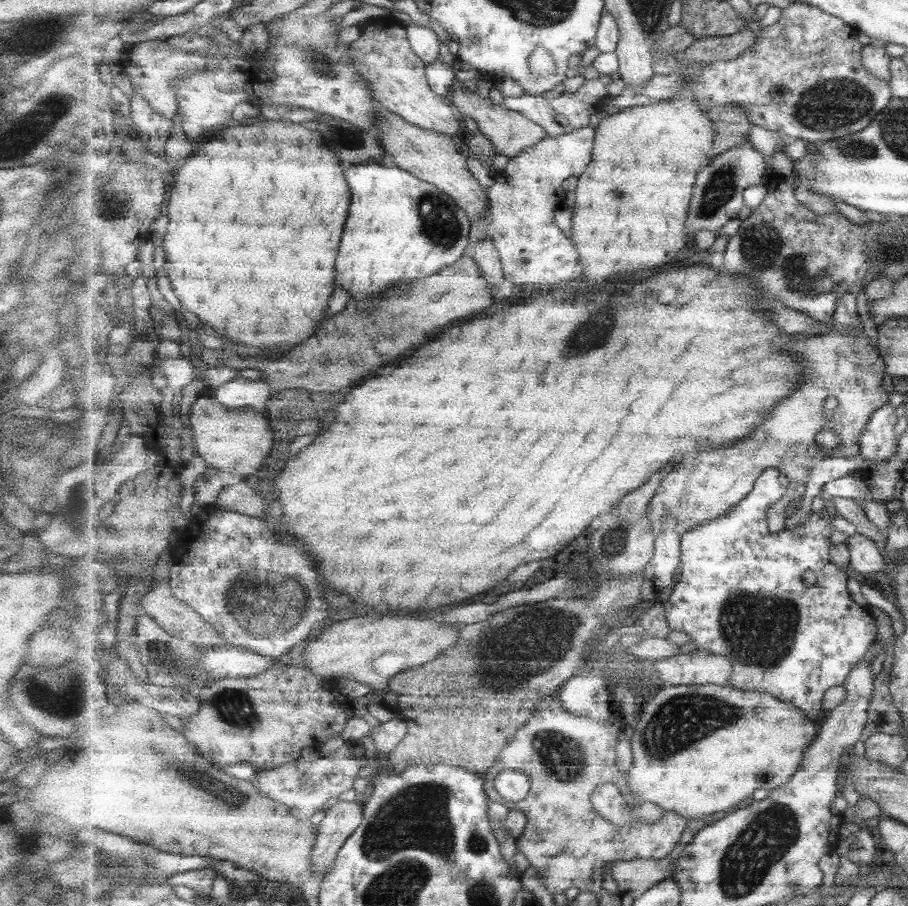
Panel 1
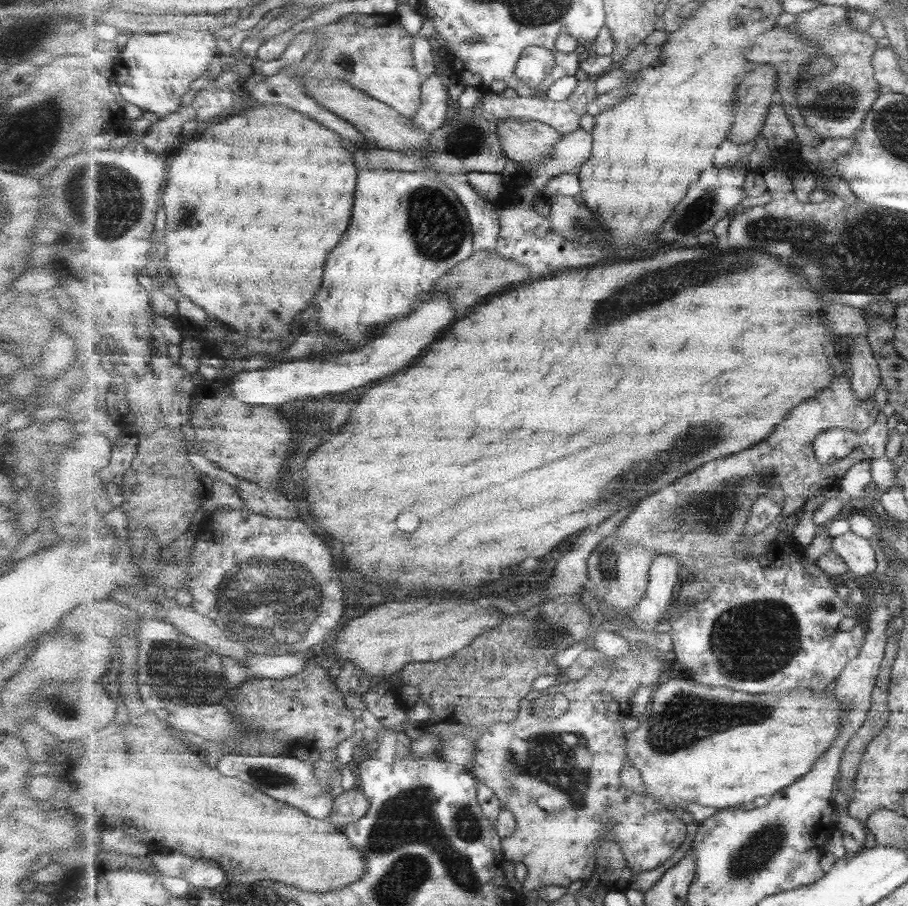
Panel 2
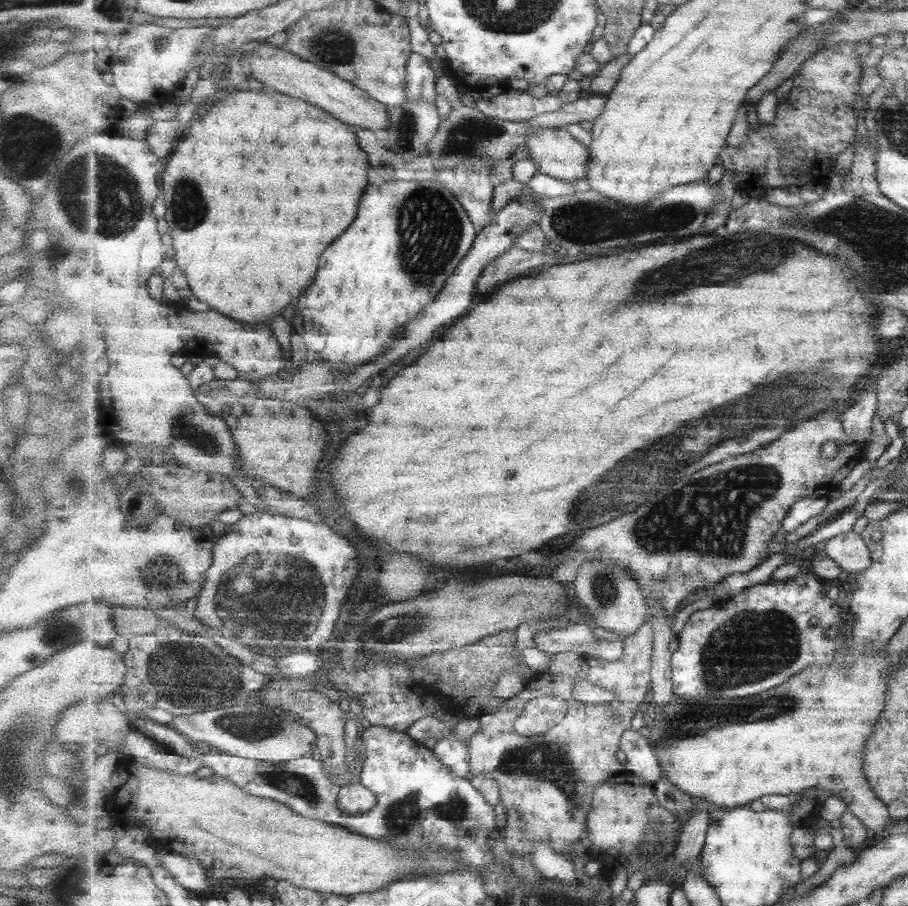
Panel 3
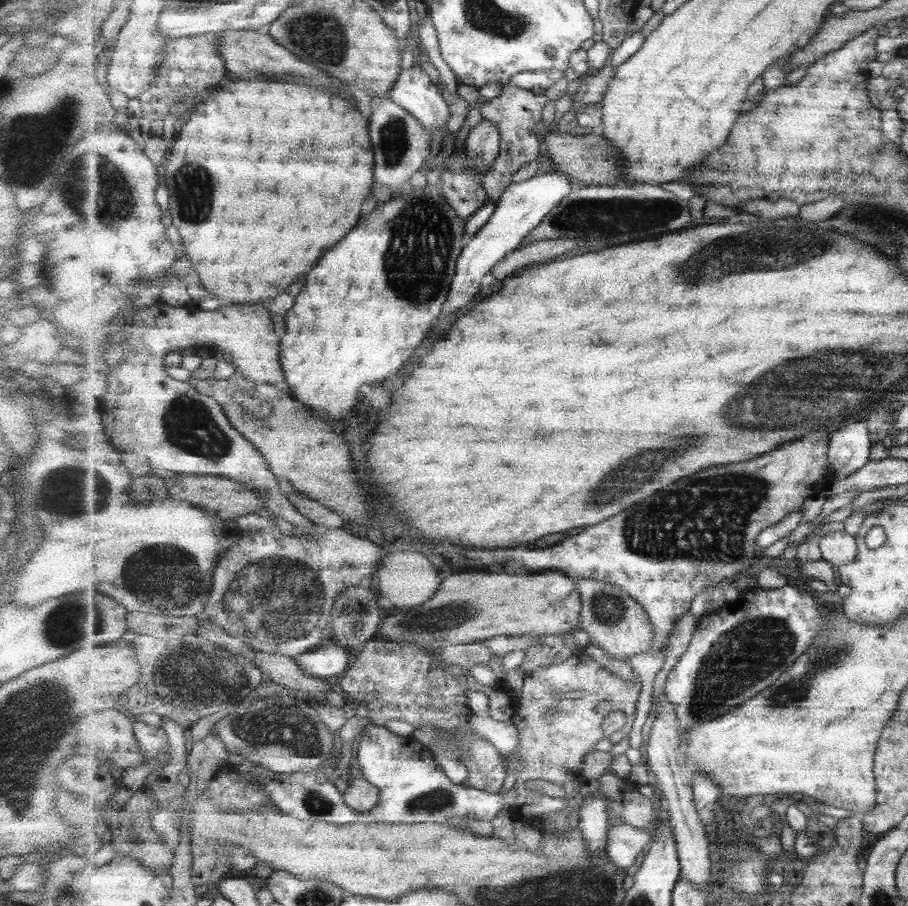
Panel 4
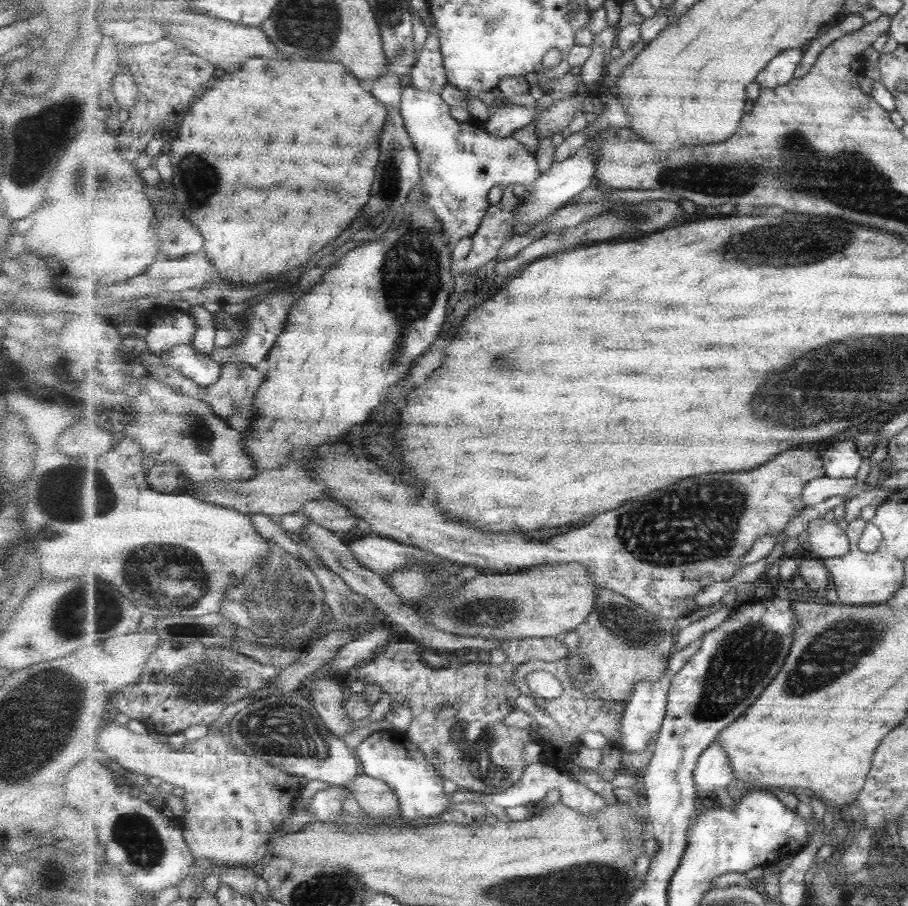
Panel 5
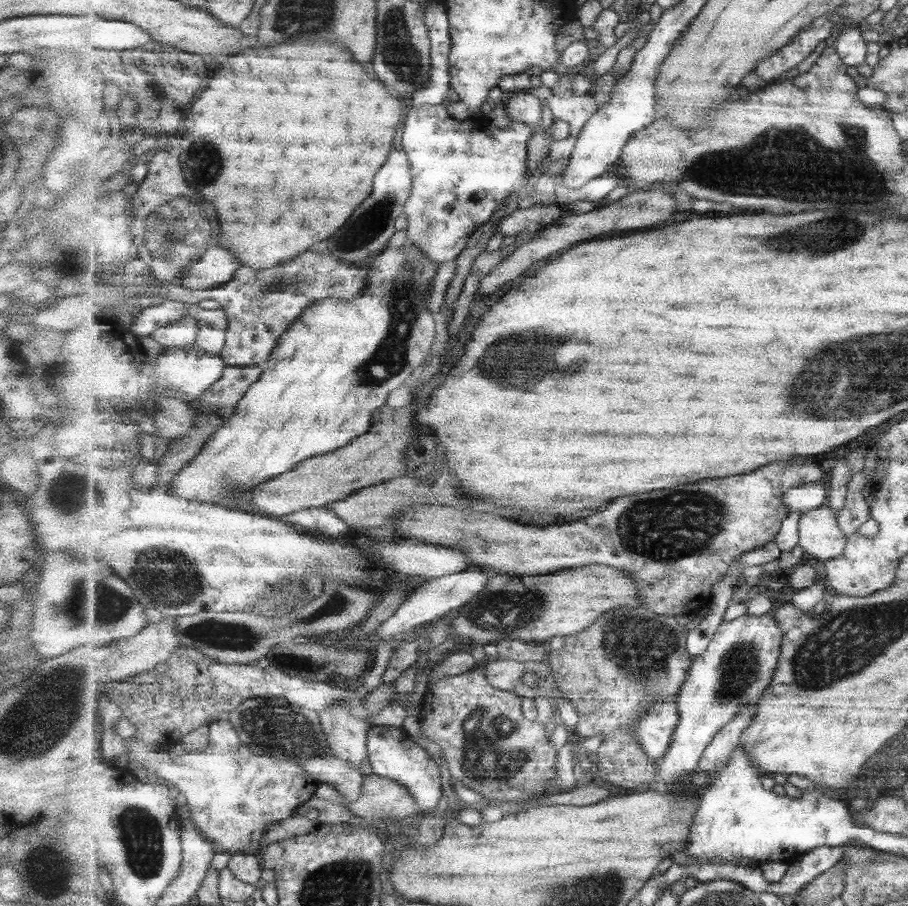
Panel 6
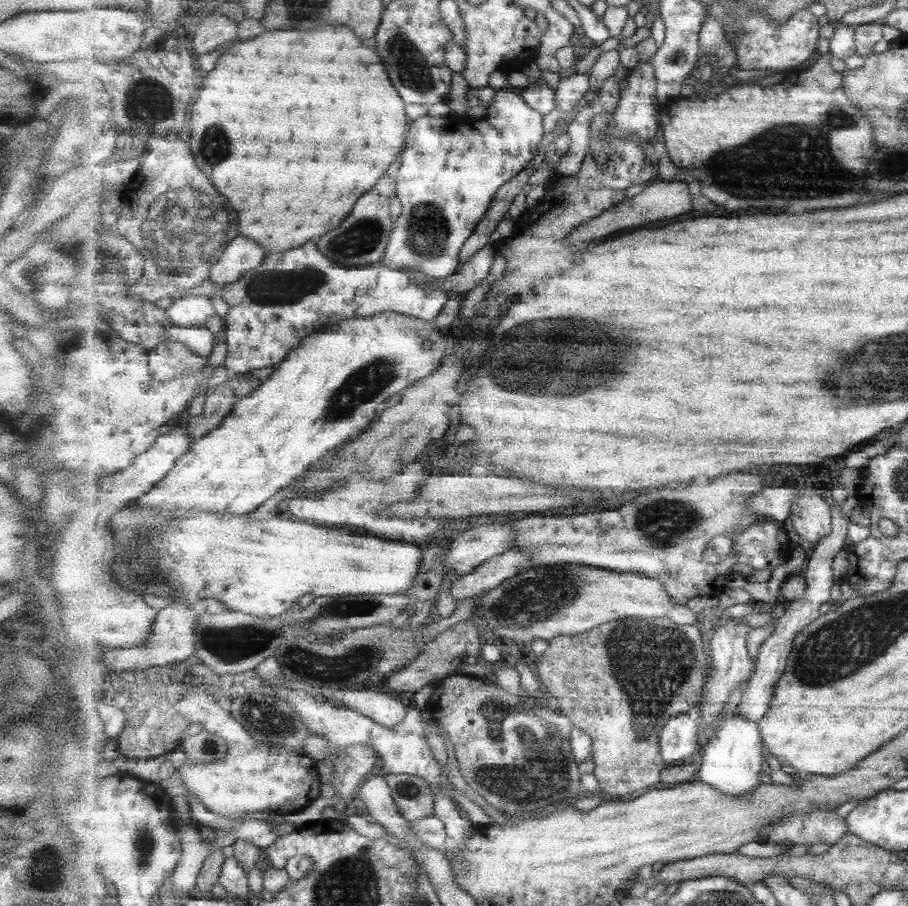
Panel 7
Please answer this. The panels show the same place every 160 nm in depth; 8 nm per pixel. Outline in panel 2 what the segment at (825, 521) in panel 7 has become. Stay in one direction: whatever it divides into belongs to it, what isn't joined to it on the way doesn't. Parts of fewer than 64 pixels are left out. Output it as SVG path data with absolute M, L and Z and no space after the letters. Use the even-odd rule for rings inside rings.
M848 531L835 538L833 551L849 566L850 577L869 577L877 568L877 556L871 542Z

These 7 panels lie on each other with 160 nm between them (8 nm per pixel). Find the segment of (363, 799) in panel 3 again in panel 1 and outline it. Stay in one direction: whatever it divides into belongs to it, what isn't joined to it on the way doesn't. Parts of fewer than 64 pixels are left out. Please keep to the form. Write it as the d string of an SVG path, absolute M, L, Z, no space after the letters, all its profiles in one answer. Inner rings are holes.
M360 799L338 801L327 810L317 826L318 837L313 851L315 871L329 872L341 847L362 823L363 810Z

